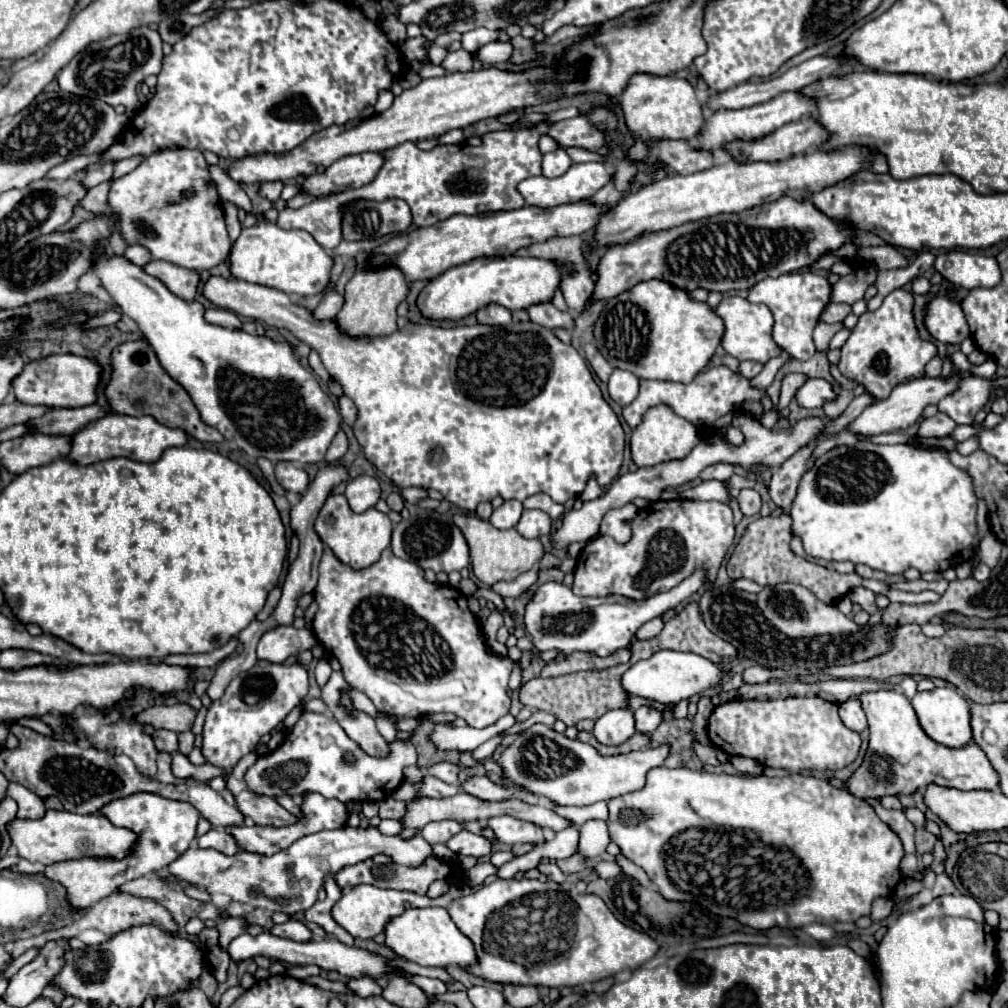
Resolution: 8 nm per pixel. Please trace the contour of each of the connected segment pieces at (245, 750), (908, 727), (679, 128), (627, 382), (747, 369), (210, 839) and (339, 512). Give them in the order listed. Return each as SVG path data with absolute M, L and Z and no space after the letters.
M303 664L253 666L251 670L237 674L223 696L209 706L201 746L205 760L217 768L233 768L259 744L263 734L271 732L297 704L303 702L307 688L307 670Z
M881 690L861 694L859 700L863 702L871 736L863 764L845 782L849 794L861 800L897 794L909 796L923 790L927 784L957 790L999 790L999 776L991 768L983 750L975 742L969 742L965 748L949 748L925 736L905 694L895 690Z
M633 74L621 94L621 108L625 124L633 134L635 146L629 150L631 160L643 160L643 168L655 168L647 162L647 138L675 138L689 140L695 138L705 122L703 106L699 104L693 86L679 76L653 76L653 74Z
M615 368L609 378L609 394L621 406L631 404L639 394L639 378L633 372Z
M739 362L739 370L737 370L737 374L741 374L741 376L745 376L745 378L753 378L753 376L757 376L759 372L761 372L761 368L763 368L763 364L759 364L759 362Z
M211 828L207 834L199 836L197 838L197 846L199 848L213 848L213 850L223 852L227 856L233 856L233 854L237 854L241 850L237 840L233 840L233 836L229 832L215 830L215 828Z
M331 494L325 500L325 504L319 510L319 516L315 520L315 532L319 534L321 542L327 544L333 550L333 554L351 568L367 568L367 566L375 564L379 560L381 552L391 542L391 530L393 530L393 524L387 514L383 514L375 508L369 508L363 514L355 514L349 508L345 494Z

